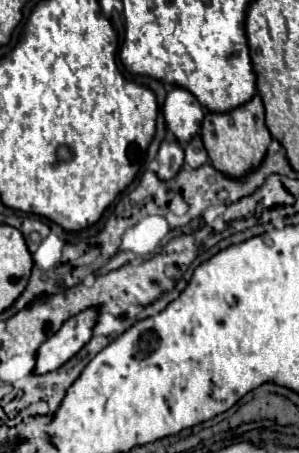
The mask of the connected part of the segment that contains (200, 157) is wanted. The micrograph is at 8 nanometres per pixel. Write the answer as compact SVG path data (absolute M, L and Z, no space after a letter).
M200 136L192 138L192 140L184 146L184 154L186 154L186 166L190 166L190 168L200 168L202 164L208 162L208 154L206 154L206 150L204 150L204 146L202 146Z

